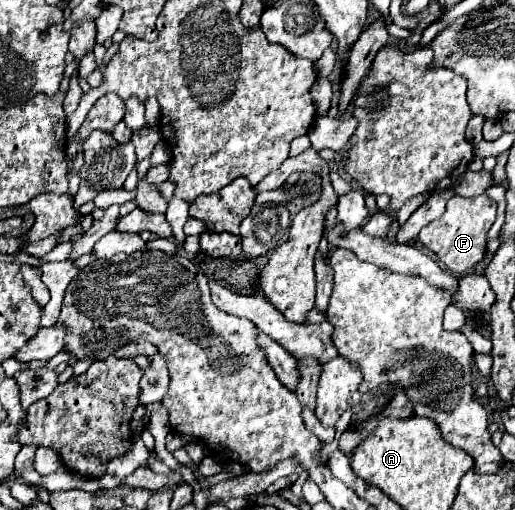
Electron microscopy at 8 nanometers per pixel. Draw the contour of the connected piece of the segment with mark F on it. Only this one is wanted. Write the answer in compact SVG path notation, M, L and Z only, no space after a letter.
M452 196L442 218L424 227L417 239L448 268L452 274L468 274L486 254L486 232L496 220L496 202L488 196Z

